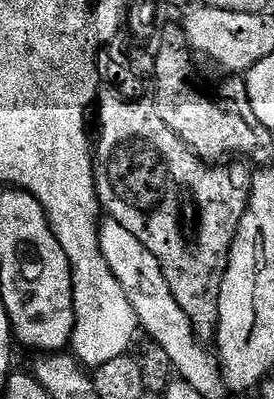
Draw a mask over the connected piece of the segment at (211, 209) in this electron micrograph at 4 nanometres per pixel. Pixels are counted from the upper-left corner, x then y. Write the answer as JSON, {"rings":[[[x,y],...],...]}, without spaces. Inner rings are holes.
{"rings":[[[110,94],[101,104],[101,137],[95,140],[93,157],[93,173],[97,183],[97,198],[108,219],[119,222],[155,258],[159,258],[159,266],[167,278],[167,286],[171,286],[171,294],[175,294],[175,302],[183,306],[187,318],[191,318],[195,334],[203,342],[216,337],[217,319],[219,318],[219,294],[223,286],[225,271],[229,265],[231,246],[235,242],[235,234],[239,230],[239,222],[243,222],[243,214],[249,208],[249,195],[254,173],[249,172],[250,165],[245,162],[233,162],[230,168],[210,166],[200,160],[189,147],[180,140],[159,118],[156,107],[152,103],[137,104],[133,100],[125,100],[116,94]],[[173,176],[181,184],[186,184],[193,191],[193,200],[201,211],[201,229],[197,232],[197,245],[189,249],[185,245],[185,236],[181,228],[173,224]]]}

